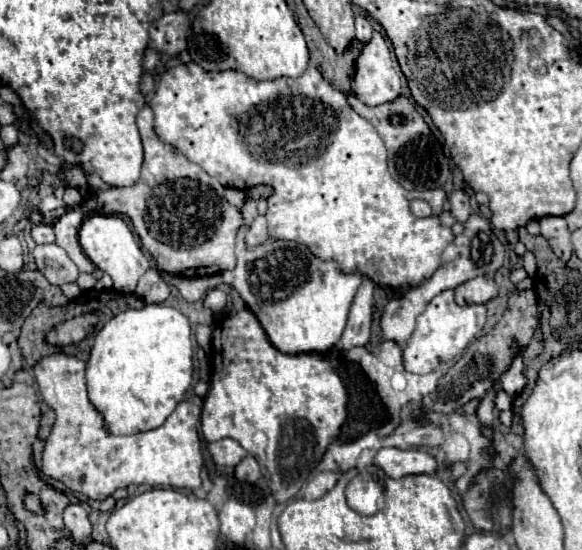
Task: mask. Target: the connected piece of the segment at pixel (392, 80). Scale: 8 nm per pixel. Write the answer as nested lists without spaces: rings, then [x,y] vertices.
[[[380,33],[364,45],[352,79],[352,89],[366,105],[382,105],[400,95],[400,77],[394,69],[390,47]]]

